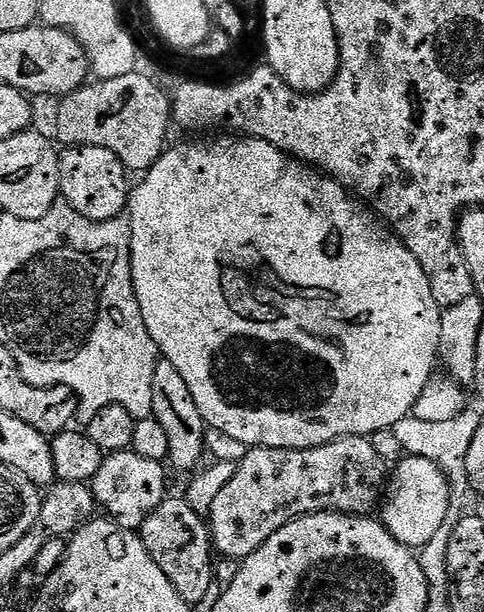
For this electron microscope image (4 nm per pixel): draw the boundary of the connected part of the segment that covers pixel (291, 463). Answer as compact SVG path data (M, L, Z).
M348 436L343 440L308 447L306 450L289 448L254 447L246 450L244 458L236 466L234 475L217 495L209 514L211 543L229 559L243 561L255 552L291 520L306 513L324 510L327 503L317 499L331 495L339 498L334 508L341 513L349 512L358 517L367 517L376 512L389 477L389 465L378 446L364 436Z

